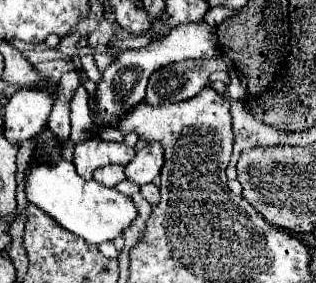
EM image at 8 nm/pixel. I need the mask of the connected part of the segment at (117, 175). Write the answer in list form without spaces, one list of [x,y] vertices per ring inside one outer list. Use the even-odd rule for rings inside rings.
[[[107,165],[107,167],[95,169],[93,177],[95,177],[95,181],[99,181],[99,183],[103,183],[107,187],[115,187],[117,183],[121,183],[121,181],[127,179],[123,169],[125,169],[123,165]]]

